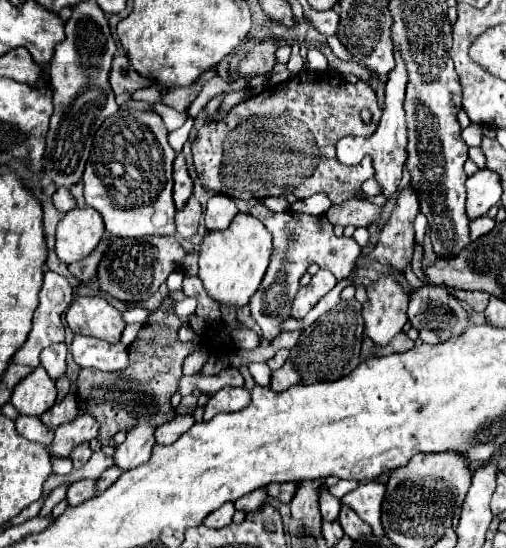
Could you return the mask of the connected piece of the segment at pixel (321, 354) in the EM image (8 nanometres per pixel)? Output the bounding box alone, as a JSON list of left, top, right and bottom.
[270,299,362,391]

